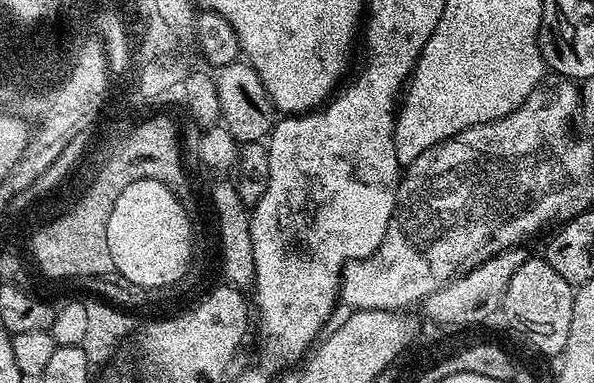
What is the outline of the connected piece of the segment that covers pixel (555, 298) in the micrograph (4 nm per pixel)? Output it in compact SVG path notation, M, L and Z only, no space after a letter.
M528 257L527 261L513 272L509 288L505 288L501 315L519 334L524 334L543 354L562 355L569 340L569 324L573 324L573 300L575 290L553 268L546 257Z

